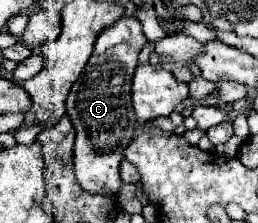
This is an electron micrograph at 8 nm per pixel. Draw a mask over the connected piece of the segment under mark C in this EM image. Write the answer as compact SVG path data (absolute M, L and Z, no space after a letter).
M121 17L111 23L111 27L99 33L93 55L67 97L67 117L77 133L73 151L75 177L83 191L91 195L117 197L121 191L123 181L119 175L119 165L125 159L125 147L135 137L137 125L131 109L131 79L145 41L141 23L135 17Z

